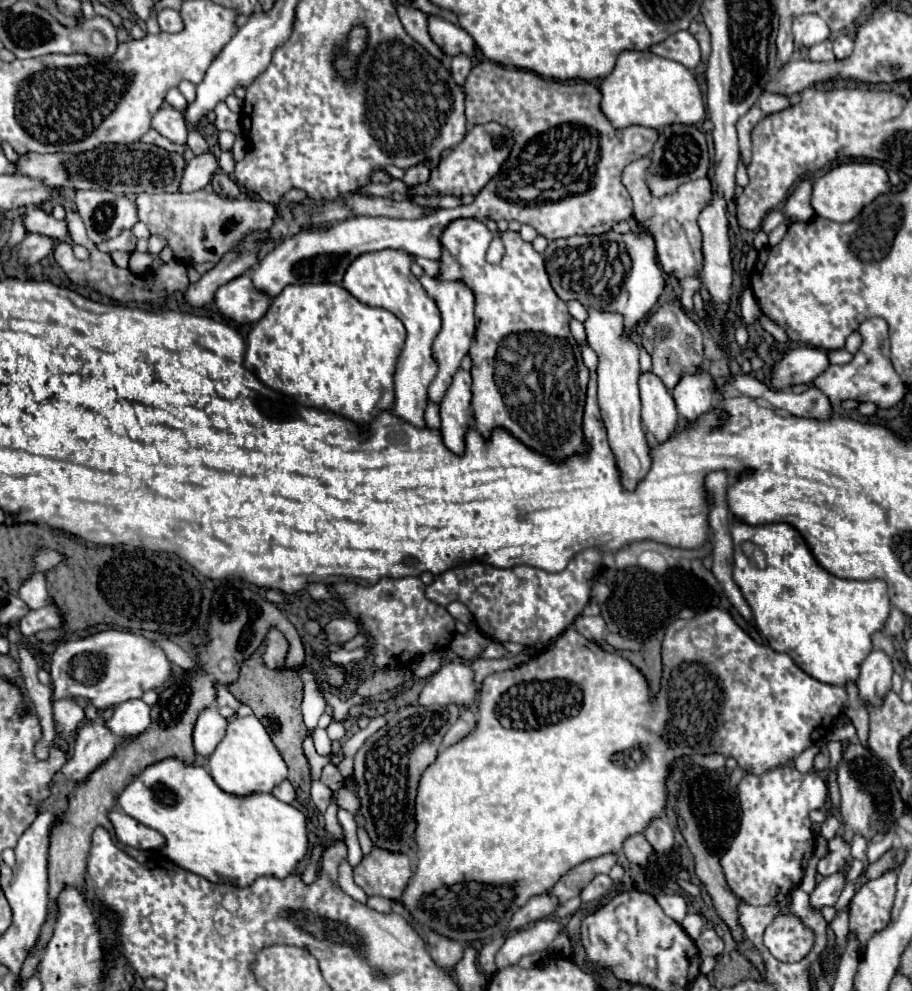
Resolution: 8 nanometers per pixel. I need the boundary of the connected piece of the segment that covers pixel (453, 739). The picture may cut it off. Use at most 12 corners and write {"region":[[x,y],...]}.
{"region":[[464,708],[446,732],[442,746],[452,746],[476,726],[474,710]]}

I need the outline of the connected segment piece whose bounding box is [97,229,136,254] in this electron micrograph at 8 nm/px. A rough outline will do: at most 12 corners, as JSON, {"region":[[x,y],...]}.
{"region":[[132,230],[122,231],[118,238],[98,244],[100,251],[132,253],[136,246]]}

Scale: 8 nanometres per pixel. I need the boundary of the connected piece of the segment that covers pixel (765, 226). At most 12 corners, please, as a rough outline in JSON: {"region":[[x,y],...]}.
{"region":[[772,210],[762,222],[762,230],[770,232],[784,220],[784,212]]}

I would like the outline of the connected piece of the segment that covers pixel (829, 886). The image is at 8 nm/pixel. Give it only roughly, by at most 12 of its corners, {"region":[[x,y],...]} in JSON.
{"region":[[844,870],[822,878],[810,894],[814,908],[834,906],[846,884]]}

